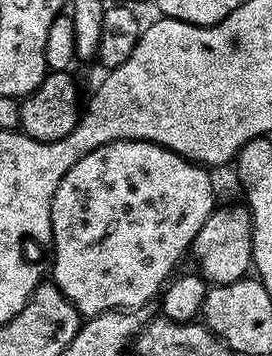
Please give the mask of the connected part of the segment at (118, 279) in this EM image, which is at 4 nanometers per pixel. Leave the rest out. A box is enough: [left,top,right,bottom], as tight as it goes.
[51,139,215,317]

